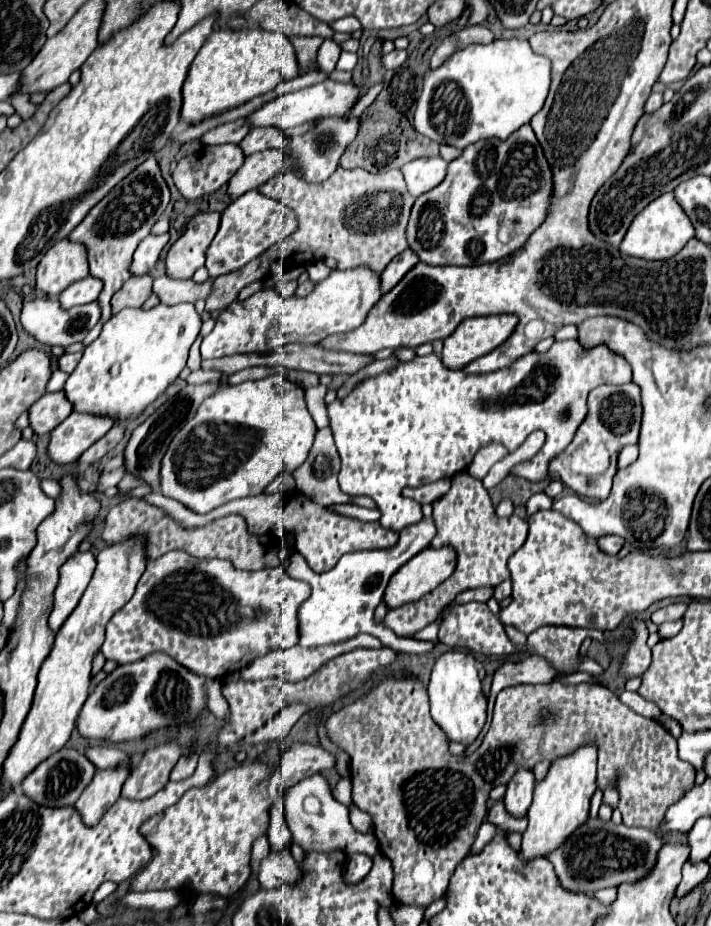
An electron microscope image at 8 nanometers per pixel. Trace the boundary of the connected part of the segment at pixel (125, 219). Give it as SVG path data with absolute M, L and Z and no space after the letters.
M148 158L142 166L138 166L130 176L126 176L108 196L104 196L104 202L100 206L92 208L92 214L72 230L68 236L70 242L80 242L88 250L88 266L90 266L90 276L98 278L104 282L104 288L100 292L100 322L110 320L112 310L110 310L110 298L114 292L122 288L126 280L132 278L130 272L130 262L132 254L138 248L138 244L151 233L156 220L164 212L164 208L170 202L170 190L160 174L160 168L152 158Z

